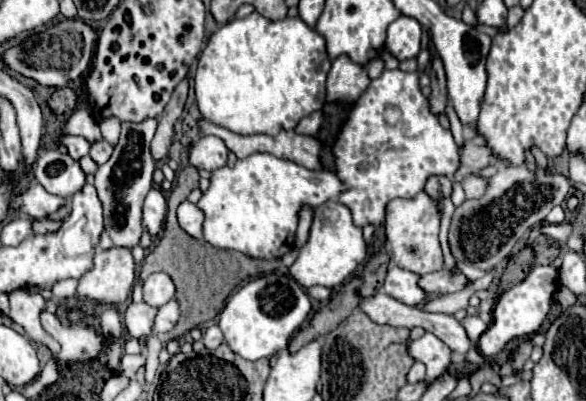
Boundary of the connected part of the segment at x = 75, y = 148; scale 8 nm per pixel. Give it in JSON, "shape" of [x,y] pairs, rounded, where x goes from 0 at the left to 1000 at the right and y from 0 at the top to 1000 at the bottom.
{"shape":[[[102,342],[99,347],[99,357],[109,357],[113,362],[113,372],[116,372],[116,382],[119,382],[119,392],[123,397],[137,397],[137,392],[143,392],[143,387],[150,387],[150,377],[154,377],[154,357],[143,347],[143,342]]]}

